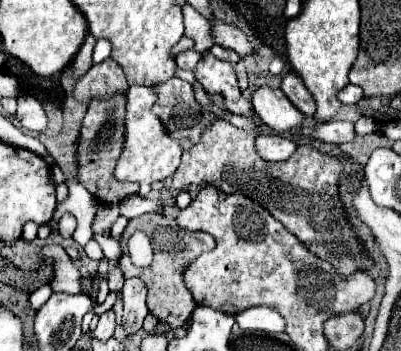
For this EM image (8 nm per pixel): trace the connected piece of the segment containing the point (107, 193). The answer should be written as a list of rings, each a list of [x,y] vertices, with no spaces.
[[[118,92],[110,98],[94,98],[88,104],[88,112],[82,120],[80,140],[78,140],[78,180],[86,186],[86,190],[98,200],[98,204],[112,206],[120,204],[126,196],[138,194],[138,184],[126,184],[114,178],[114,168],[122,154],[122,140],[124,140],[124,112],[126,106],[126,92]]]

